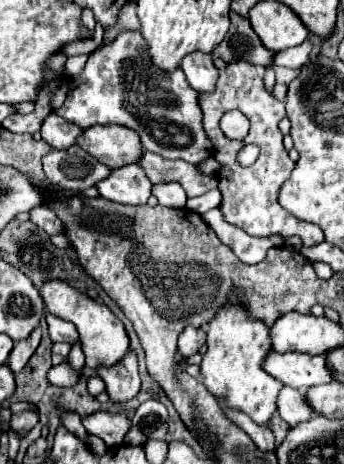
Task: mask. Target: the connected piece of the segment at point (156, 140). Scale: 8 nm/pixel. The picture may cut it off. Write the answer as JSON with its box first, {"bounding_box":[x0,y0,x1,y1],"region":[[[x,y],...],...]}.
{"bounding_box":[46,30,214,166],"region":[[[122,30],[112,42],[98,46],[78,76],[66,76],[64,62],[66,54],[50,58],[50,76],[46,76],[46,82],[58,76],[62,78],[62,86],[52,96],[52,112],[74,120],[82,130],[96,124],[136,128],[144,150],[160,154],[162,158],[180,158],[198,166],[214,156],[212,142],[202,128],[196,90],[186,82],[182,68],[164,72],[152,64],[148,42],[140,30]]]}

